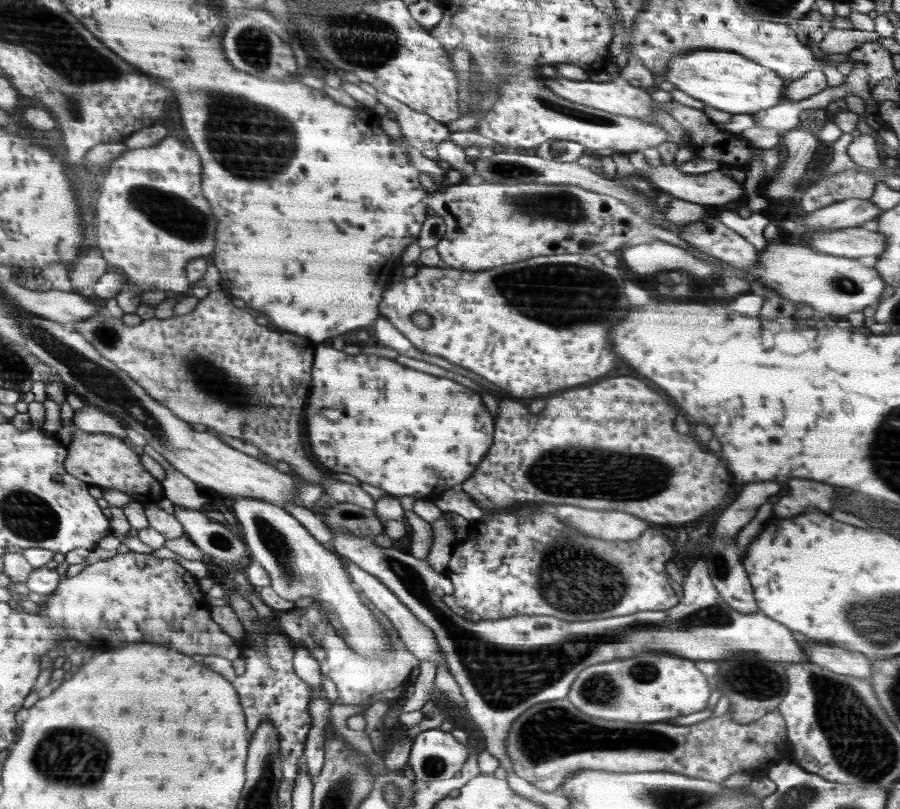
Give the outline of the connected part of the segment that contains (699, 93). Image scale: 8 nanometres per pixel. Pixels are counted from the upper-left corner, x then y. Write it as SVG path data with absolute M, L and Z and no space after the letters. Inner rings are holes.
M714 48L694 50L674 56L672 61L668 62L668 72L663 77L664 80L672 82L674 88L686 92L688 96L694 96L730 114L750 114L776 106L784 96L784 84L786 84L784 77L757 63L755 59Z

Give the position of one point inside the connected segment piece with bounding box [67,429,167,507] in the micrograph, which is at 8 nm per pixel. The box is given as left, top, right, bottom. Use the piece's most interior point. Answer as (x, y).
(102, 459)

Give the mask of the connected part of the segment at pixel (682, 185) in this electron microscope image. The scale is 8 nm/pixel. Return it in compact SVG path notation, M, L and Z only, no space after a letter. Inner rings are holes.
M633 151L629 154L630 164L636 169L636 173L643 175L649 182L652 182L659 190L672 195L672 197L692 202L698 205L704 205L706 207L726 205L727 203L734 202L737 199L743 198L745 194L742 194L743 184L740 184L734 177L728 176L718 171L708 172L708 174L700 174L695 176L694 174L684 174L680 172L676 165L672 166L656 166L653 168L648 165L648 162L644 159L641 151Z

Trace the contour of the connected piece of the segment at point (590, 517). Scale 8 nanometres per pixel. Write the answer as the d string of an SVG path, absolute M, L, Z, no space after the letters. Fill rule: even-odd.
M556 505L556 514L564 522L584 530L584 534L608 538L608 540L636 540L650 528L648 520L640 520L626 512L616 510L587 509L572 505Z

